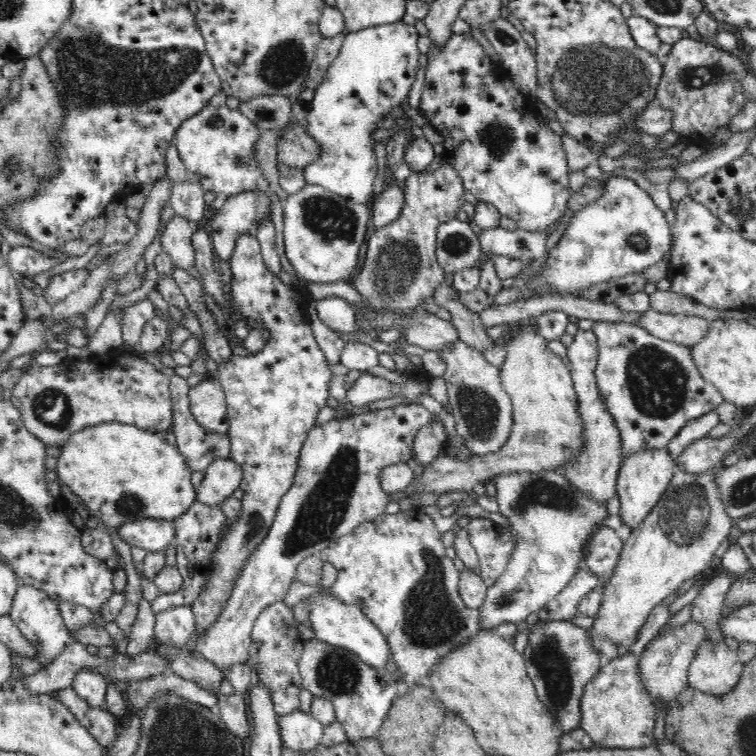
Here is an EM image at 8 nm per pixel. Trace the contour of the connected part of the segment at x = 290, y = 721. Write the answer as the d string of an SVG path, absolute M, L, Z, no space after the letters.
M299 708L288 714L279 715L278 724L283 746L306 753L316 748L323 737L324 725Z

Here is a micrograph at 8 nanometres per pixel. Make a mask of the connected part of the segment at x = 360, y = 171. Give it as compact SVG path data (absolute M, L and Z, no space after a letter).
M403 21L372 26L359 32L345 32L344 45L339 56L332 62L322 84L315 89L313 101L303 104L307 112L307 133L316 139L323 149L321 158L315 164L302 169L306 184L323 186L346 200L364 206L371 205L372 186L378 165L375 143L370 134L376 129L376 123L386 118L392 108L408 101L409 91L420 68L420 52L417 46L419 36L415 26L408 26Z

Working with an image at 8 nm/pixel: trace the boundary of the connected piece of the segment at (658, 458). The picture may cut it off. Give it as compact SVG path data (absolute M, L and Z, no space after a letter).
M667 449L640 450L623 458L617 478L617 496L620 498L620 513L624 525L634 532L644 520L653 512L662 495L666 493L670 480L677 471L675 460Z

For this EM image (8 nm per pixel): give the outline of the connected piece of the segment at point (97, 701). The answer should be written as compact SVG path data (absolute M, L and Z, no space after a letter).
M82 669L72 683L77 696L84 698L90 708L97 709L102 705L106 706L107 682L102 673L94 669Z

